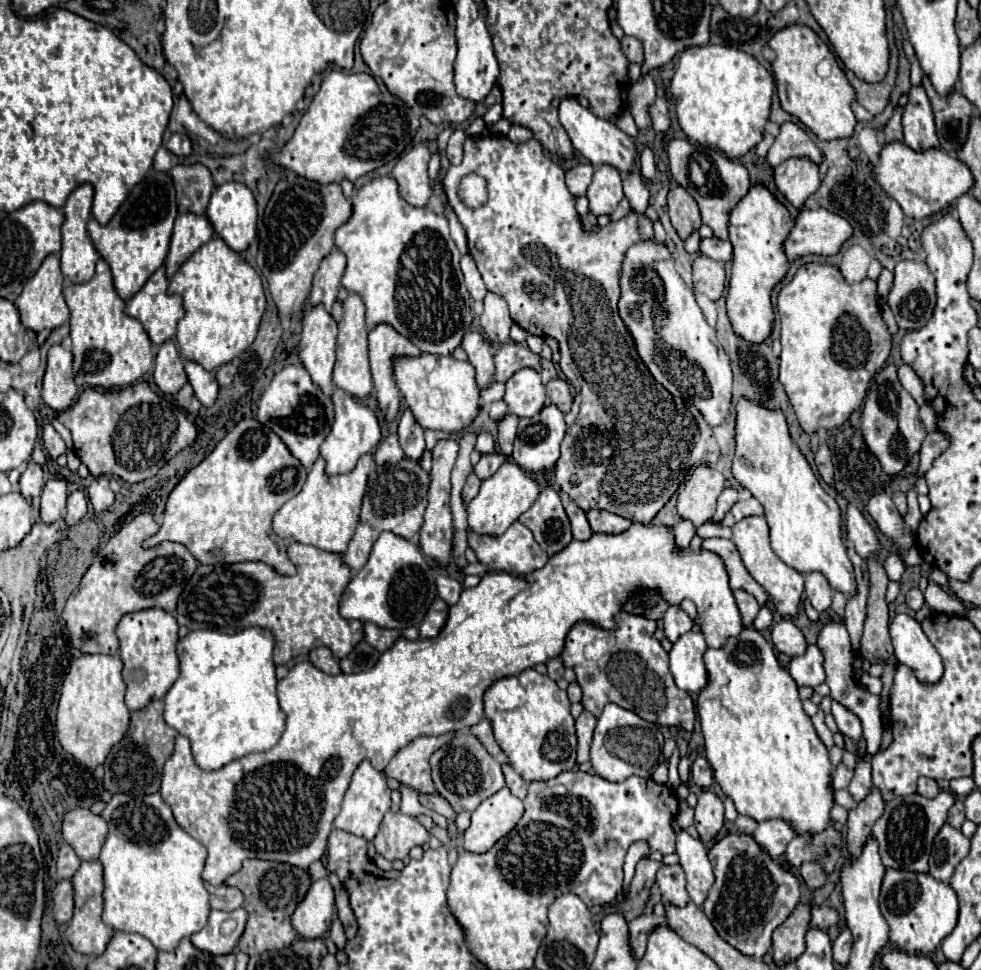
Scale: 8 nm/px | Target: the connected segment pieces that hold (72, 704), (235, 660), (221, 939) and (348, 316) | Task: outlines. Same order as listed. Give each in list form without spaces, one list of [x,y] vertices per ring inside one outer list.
[[[83,654],[71,662],[63,680],[57,706],[57,736],[65,752],[69,752],[85,768],[103,764],[109,750],[123,738],[129,724],[129,710],[123,702],[125,682],[121,678],[123,662],[119,656]]]
[[[245,628],[237,634],[223,634],[215,630],[195,630],[177,642],[177,656],[181,664],[181,674],[165,696],[165,722],[179,734],[187,736],[191,742],[193,758],[203,770],[217,770],[237,758],[253,752],[271,750],[283,728],[285,714],[279,708],[275,686],[275,664],[273,664],[275,636],[265,628]]]
[[[237,908],[235,912],[211,910],[207,926],[195,932],[191,936],[191,942],[193,946],[209,954],[229,954],[235,950],[235,944],[243,934],[245,922],[247,922],[247,912],[243,908]]]
[[[349,292],[347,300],[343,302],[343,318],[339,322],[339,336],[337,336],[337,362],[333,370],[335,384],[345,390],[351,396],[365,398],[373,390],[371,382],[371,370],[367,360],[367,326],[365,324],[365,308],[363,300],[355,296],[355,292]]]

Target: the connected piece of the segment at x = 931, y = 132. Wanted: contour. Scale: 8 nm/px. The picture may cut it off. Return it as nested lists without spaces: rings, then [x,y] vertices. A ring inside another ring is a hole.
[[[911,86],[909,102],[903,108],[903,132],[905,144],[915,150],[937,148],[939,138],[935,132],[935,116],[931,112],[931,100],[923,86]]]

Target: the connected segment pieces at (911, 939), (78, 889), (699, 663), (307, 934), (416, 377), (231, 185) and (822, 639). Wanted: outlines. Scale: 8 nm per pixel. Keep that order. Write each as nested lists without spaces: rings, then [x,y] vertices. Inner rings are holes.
[[[887,868],[883,876],[879,904],[881,914],[889,924],[889,940],[905,952],[933,952],[957,924],[955,890],[947,882],[935,880],[929,874],[899,872],[895,868]]]
[[[85,860],[79,866],[79,872],[75,872],[75,876],[71,878],[73,882],[73,890],[75,890],[75,912],[73,918],[67,924],[67,940],[73,946],[73,950],[81,952],[81,954],[101,954],[109,942],[109,938],[113,936],[113,928],[107,926],[101,920],[101,908],[103,908],[103,866],[99,860]]]
[[[687,632],[671,648],[671,674],[675,684],[689,694],[697,694],[707,684],[707,670],[703,664],[703,652],[707,644],[703,634]]]
[[[327,878],[313,880],[307,896],[299,902],[291,916],[293,928],[303,938],[321,938],[329,932],[329,926],[335,916],[334,889]]]
[[[419,354],[415,358],[411,356],[397,356],[393,360],[393,376],[395,384],[401,390],[401,394],[407,400],[407,406],[411,408],[415,420],[429,430],[445,430],[445,432],[457,432],[471,424],[471,420],[479,412],[479,388],[475,384],[475,370],[469,362],[459,362],[453,356],[433,356],[433,354]]]
[[[227,182],[213,190],[207,208],[207,218],[211,226],[217,230],[217,234],[235,252],[243,252],[257,236],[257,202],[253,198],[253,192],[241,182]]]
[[[829,622],[821,628],[819,638],[817,638],[819,648],[825,652],[825,672],[827,672],[827,686],[831,688],[831,698],[839,704],[843,704],[847,710],[851,710],[863,726],[863,738],[867,742],[867,752],[877,754],[881,746],[881,736],[883,736],[883,726],[881,726],[881,712],[879,712],[879,696],[871,696],[865,690],[861,690],[859,682],[855,680],[855,652],[851,648],[851,638],[847,636],[847,628],[843,628],[843,622]]]

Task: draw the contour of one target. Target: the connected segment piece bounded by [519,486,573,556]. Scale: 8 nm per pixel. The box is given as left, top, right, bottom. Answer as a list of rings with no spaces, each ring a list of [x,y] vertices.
[[[545,486],[541,490],[535,504],[527,512],[523,512],[519,520],[533,532],[537,544],[549,556],[557,554],[573,540],[571,526],[559,494],[551,486]]]

